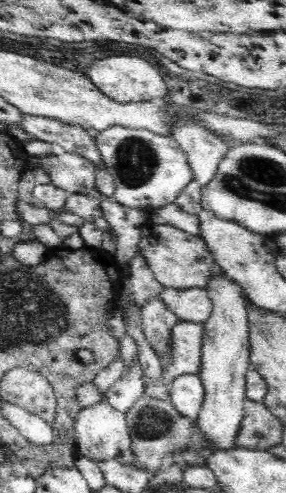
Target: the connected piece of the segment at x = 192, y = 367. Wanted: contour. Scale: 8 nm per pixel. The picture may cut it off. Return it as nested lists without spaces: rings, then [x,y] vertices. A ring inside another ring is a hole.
[[[179,320],[170,329],[169,361],[163,363],[160,381],[170,386],[182,374],[198,375],[205,323]]]

